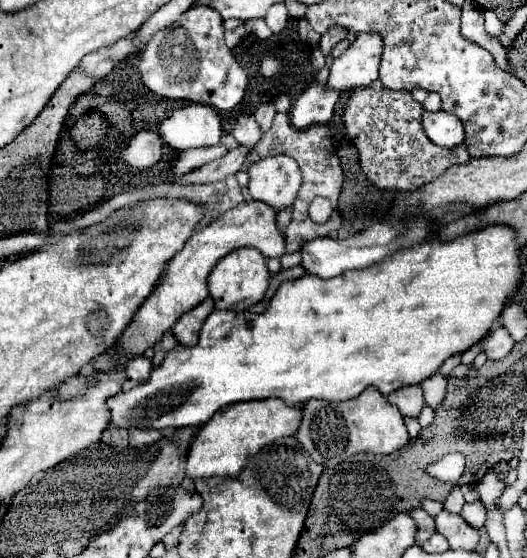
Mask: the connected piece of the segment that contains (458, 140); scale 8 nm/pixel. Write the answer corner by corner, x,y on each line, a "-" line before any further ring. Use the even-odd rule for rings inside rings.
425,112
423,128
429,140
441,148
455,148
463,144
465,130
463,122
449,112

